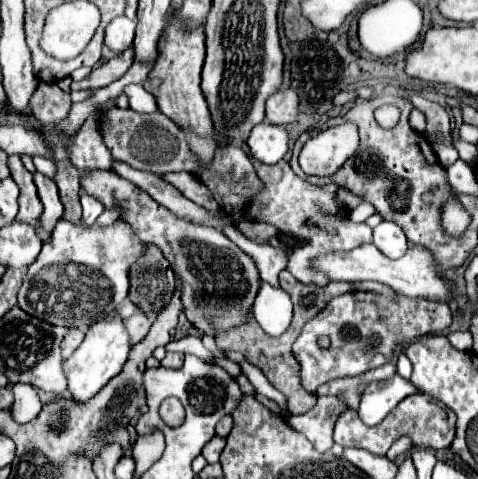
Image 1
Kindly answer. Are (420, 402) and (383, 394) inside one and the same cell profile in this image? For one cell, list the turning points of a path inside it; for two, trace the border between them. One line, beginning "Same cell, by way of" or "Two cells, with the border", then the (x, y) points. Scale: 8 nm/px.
Two cells, with the border (356, 410), (358, 416), (366, 423), (366, 426), (375, 426), (381, 423), (401, 401), (406, 400), (408, 396), (418, 391)

